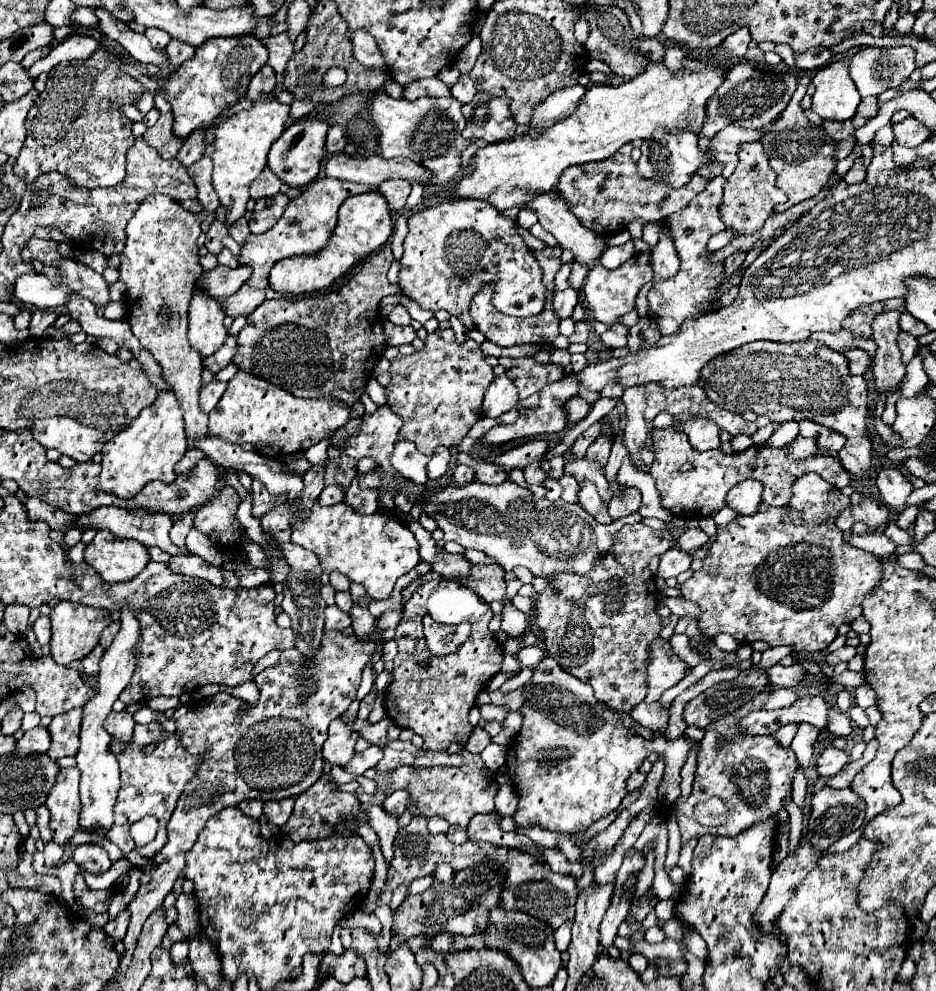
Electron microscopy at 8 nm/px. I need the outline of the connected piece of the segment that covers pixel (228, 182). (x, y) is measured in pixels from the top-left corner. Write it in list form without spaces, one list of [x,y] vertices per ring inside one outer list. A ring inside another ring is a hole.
[[[268,95],[260,97],[250,111],[240,111],[232,117],[228,117],[224,123],[220,123],[214,131],[214,153],[210,155],[214,163],[212,171],[212,185],[220,199],[220,205],[226,207],[226,223],[232,225],[236,219],[240,219],[246,211],[246,203],[250,199],[250,183],[260,175],[260,171],[266,167],[266,155],[272,147],[272,143],[282,135],[286,129],[290,107],[270,99]]]

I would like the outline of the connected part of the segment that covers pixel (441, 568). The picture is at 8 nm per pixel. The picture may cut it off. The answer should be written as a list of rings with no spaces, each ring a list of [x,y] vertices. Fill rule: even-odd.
[[[408,523],[410,531],[414,533],[418,545],[420,545],[420,557],[422,561],[430,563],[434,567],[436,573],[452,579],[452,577],[460,577],[466,579],[470,575],[472,563],[462,557],[462,555],[450,555],[444,549],[438,549],[432,535],[420,525],[420,523]]]

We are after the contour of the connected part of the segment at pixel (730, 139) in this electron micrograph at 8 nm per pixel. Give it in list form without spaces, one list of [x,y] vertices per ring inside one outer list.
[[[728,125],[722,131],[718,131],[712,139],[710,139],[710,153],[718,153],[718,151],[730,151],[736,153],[738,145],[742,141],[760,141],[760,133],[754,129],[744,129],[744,127],[736,127],[736,125]]]

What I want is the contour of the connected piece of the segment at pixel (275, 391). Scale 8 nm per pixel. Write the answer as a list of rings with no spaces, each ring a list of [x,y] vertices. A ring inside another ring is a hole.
[[[238,371],[218,401],[216,409],[210,411],[208,435],[222,437],[230,443],[252,443],[254,449],[266,457],[286,457],[302,453],[308,447],[320,443],[326,435],[344,427],[350,417],[350,407],[332,397],[320,399],[298,399],[268,381]]]

